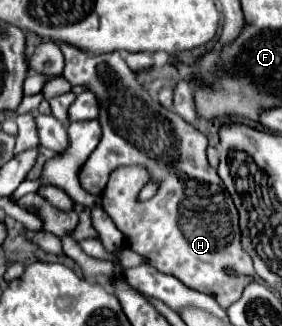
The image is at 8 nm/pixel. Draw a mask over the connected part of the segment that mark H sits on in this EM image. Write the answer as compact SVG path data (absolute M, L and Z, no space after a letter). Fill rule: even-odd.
M42 41L36 47L34 55L30 57L30 69L38 75L50 75L50 77L64 75L72 85L82 85L84 89L96 95L100 105L98 117L104 119L104 131L102 131L102 141L88 157L86 165L80 169L80 185L84 191L92 195L102 195L106 189L106 193L102 195L102 207L110 215L110 219L118 219L118 229L128 241L128 247L134 253L142 255L146 259L146 265L158 269L160 273L174 275L178 281L182 281L186 287L194 291L214 297L222 309L238 301L244 287L254 279L254 267L252 267L250 255L242 249L242 243L240 243L238 211L222 179L206 159L206 141L198 143L198 129L186 123L178 113L172 113L170 109L162 107L150 95L150 91L136 79L134 71L124 63L118 51L92 57L90 53L82 53L80 49L74 49L68 45L58 47L54 41ZM124 165L142 165L150 175L144 173L142 167L118 169ZM148 181L158 181L158 193L152 199L140 203L136 195Z

